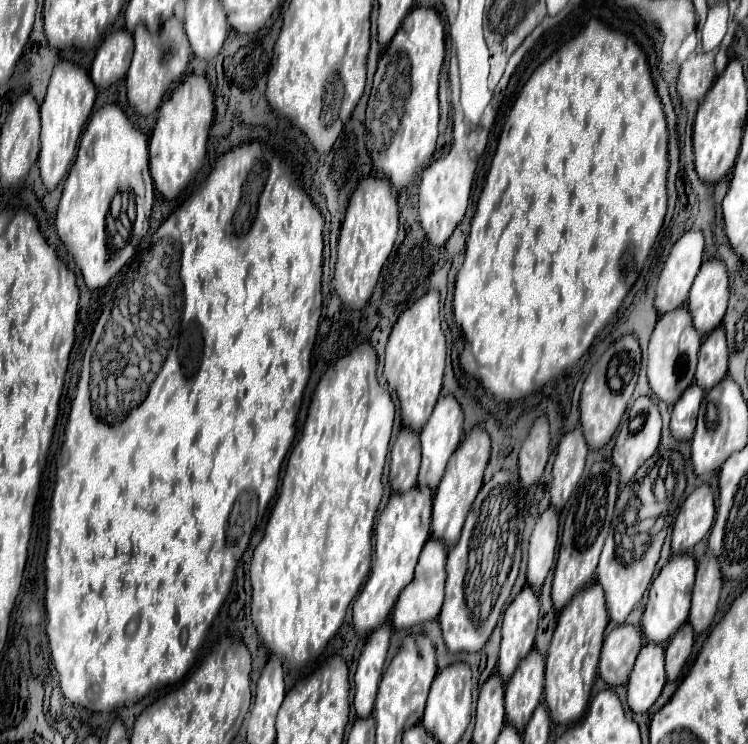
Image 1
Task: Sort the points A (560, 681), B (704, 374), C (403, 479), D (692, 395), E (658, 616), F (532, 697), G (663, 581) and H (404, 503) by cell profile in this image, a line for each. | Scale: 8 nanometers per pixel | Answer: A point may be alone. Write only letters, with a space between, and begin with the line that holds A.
A
B
C
D
E G
F
H

